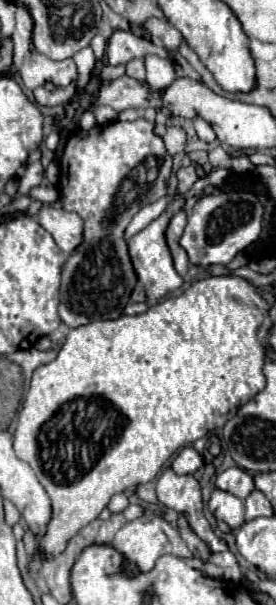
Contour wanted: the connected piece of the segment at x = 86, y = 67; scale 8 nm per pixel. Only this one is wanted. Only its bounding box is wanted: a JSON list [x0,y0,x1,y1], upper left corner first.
[73,47,95,87]

